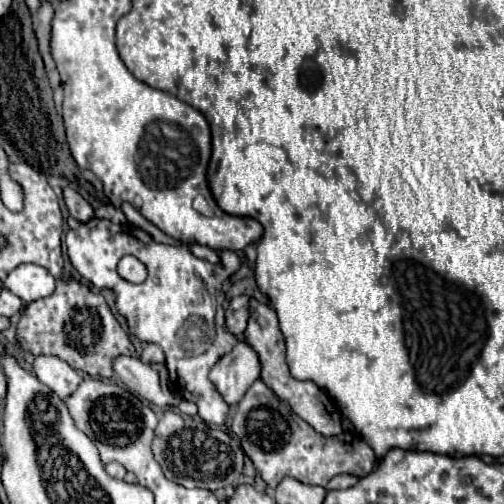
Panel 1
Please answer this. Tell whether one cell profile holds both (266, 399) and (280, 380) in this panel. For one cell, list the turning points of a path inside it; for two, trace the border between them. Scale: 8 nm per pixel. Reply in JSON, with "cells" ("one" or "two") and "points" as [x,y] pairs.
{"cells":"two","points":[[260,378],[277,397],[280,397],[289,404],[295,415],[298,415],[303,421],[311,425],[317,433],[325,437],[338,436]]}

